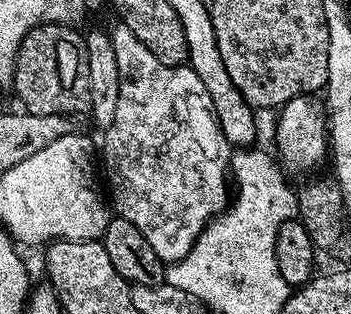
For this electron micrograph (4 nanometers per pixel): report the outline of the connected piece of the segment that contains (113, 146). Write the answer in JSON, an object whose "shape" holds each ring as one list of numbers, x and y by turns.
{"shape":[[122,24,115,26,116,30,111,30,112,46,114,47,114,59,118,61,118,75,120,76,120,90,118,91,118,107,114,111,114,119,108,129,103,130,104,137,104,165,102,161,102,173,108,176,108,185,112,188,110,193,110,205,122,219,130,219,142,235,146,235,146,243,154,247,154,255,165,263,175,263,188,256,189,251,196,246,196,240,200,237,200,232,213,217,219,217,227,210,230,204,230,146,222,135,222,131,216,122,216,113,212,109,210,95,206,95,206,87,202,87,202,79,187,64,167,65,162,63,152,54,150,47,142,43,130,31,130,27]]}

